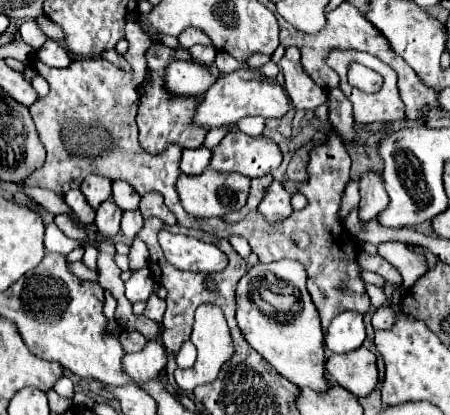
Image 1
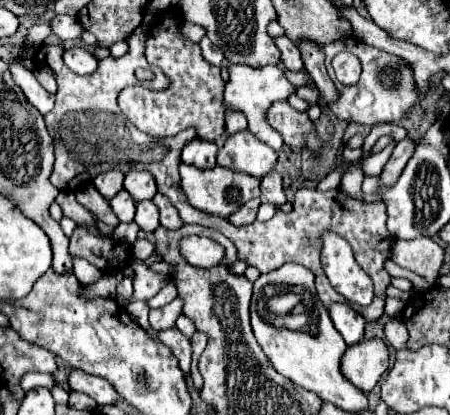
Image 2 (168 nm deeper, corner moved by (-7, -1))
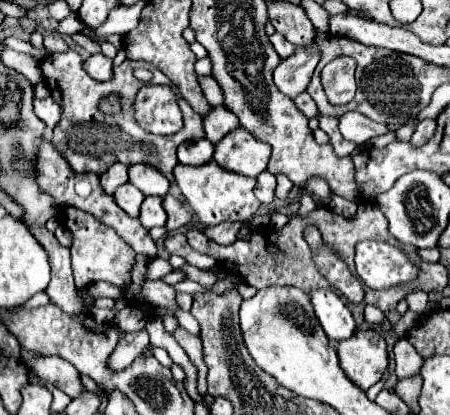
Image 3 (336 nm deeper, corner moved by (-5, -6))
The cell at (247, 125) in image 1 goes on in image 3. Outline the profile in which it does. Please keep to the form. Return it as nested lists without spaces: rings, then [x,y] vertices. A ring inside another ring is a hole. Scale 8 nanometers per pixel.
[[[217,106],[213,108],[213,112],[209,112],[209,116],[203,118],[203,124],[205,124],[205,138],[217,144],[227,132],[233,132],[239,126],[239,118],[229,108]]]

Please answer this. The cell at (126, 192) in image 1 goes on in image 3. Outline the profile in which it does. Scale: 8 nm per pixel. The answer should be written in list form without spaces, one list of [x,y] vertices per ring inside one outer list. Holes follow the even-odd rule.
[[[143,164],[129,168],[129,184],[133,184],[145,196],[165,196],[169,190],[169,180],[165,180],[155,168]]]

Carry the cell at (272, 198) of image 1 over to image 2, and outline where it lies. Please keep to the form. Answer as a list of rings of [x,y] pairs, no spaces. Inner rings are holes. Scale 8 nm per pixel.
[[[269,171],[261,179],[261,193],[263,193],[263,201],[273,203],[273,205],[283,205],[287,201],[283,183],[281,183],[281,175],[277,171]]]

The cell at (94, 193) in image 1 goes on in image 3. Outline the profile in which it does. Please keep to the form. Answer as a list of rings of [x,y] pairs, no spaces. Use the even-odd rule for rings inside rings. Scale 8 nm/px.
[[[113,164],[105,174],[101,174],[99,178],[101,188],[105,194],[113,194],[115,188],[119,188],[121,184],[127,182],[127,166],[125,164]]]

